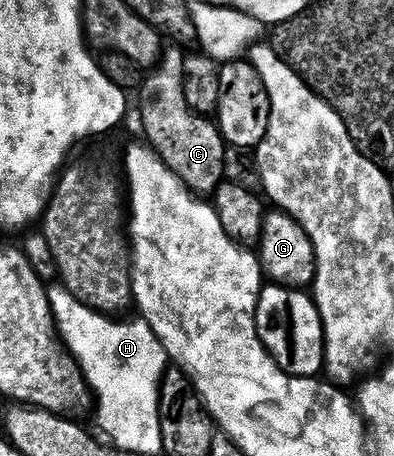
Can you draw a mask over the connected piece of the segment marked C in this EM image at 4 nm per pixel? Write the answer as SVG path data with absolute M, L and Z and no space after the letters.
M171 44L164 49L157 65L144 77L142 87L138 91L139 118L143 121L143 134L148 138L144 139L159 158L196 194L211 196L225 180L226 174L223 173L227 170L229 147L224 142L223 133L220 132L218 125L210 117L198 114L189 106L189 100L185 100L184 57L185 50L182 45Z

